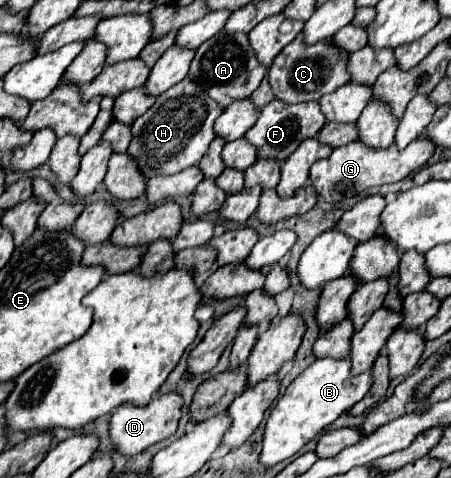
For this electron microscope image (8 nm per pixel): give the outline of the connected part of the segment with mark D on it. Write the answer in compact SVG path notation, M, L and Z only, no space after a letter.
M165 393L161 397L155 397L149 405L145 407L135 407L135 405L121 405L111 421L109 421L109 433L113 437L113 443L123 455L137 455L149 445L171 437L177 431L179 419L181 419L181 407L183 407L183 397L179 393Z

